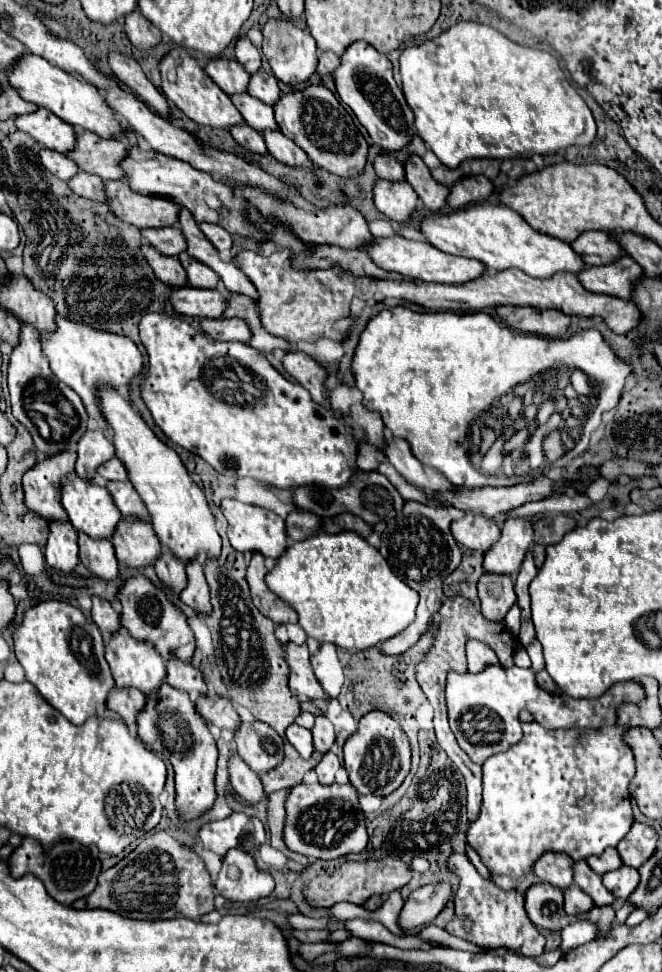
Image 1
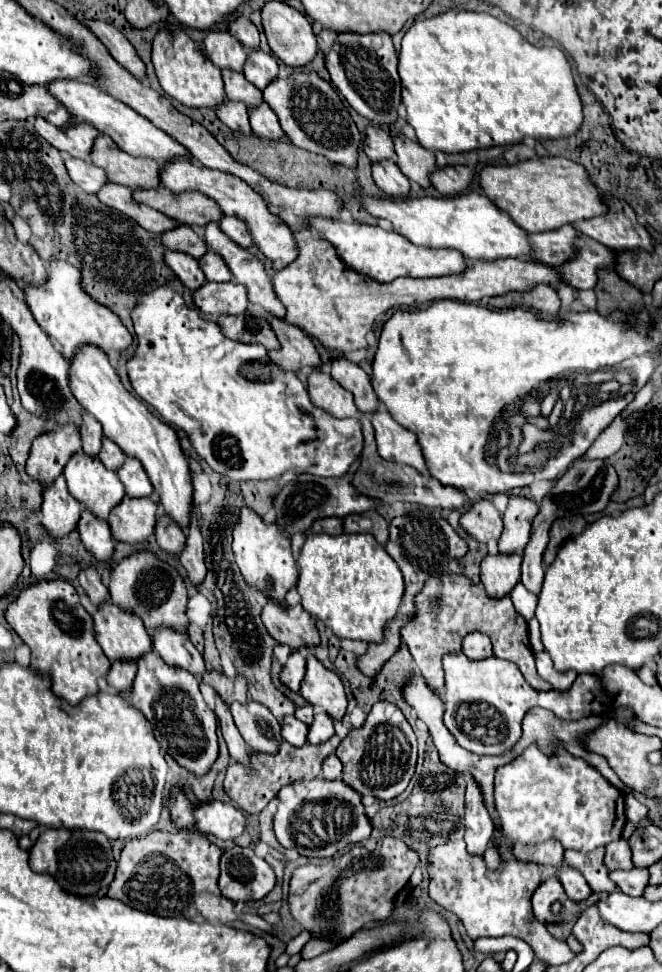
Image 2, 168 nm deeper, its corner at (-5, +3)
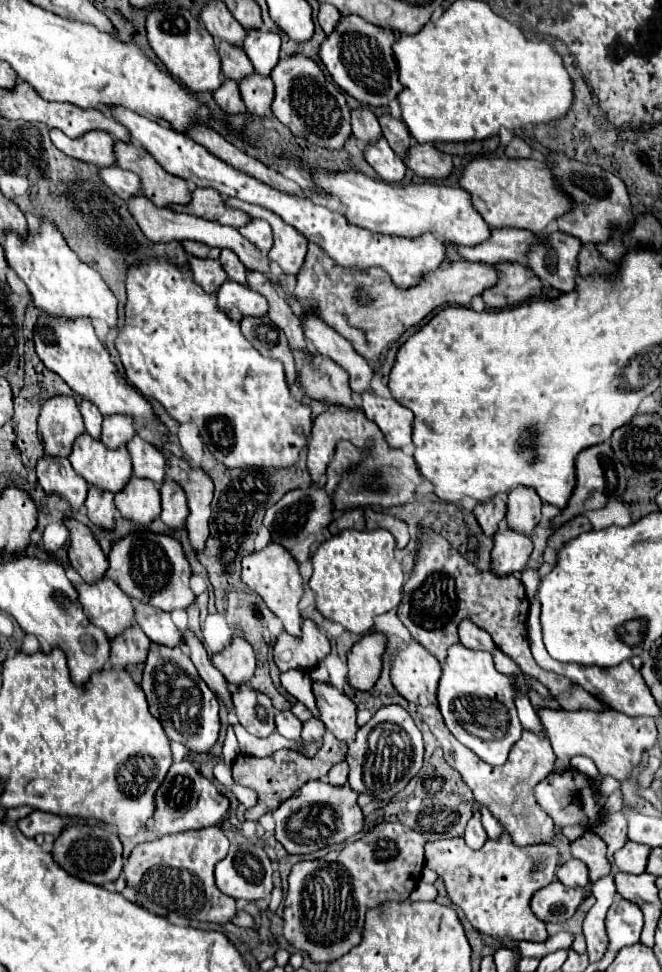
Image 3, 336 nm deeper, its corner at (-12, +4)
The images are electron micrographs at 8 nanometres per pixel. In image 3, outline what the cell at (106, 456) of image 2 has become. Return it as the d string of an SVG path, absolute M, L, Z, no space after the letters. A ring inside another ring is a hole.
M105 417L103 419L103 433L101 441L109 449L117 449L127 445L127 441L135 435L135 421L131 417Z

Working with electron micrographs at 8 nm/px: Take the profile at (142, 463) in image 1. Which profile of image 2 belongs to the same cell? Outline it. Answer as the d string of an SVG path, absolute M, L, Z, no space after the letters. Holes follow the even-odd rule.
M84 346L74 354L70 364L70 386L76 400L102 424L106 438L116 442L126 456L136 458L142 464L154 486L154 492L158 494L158 506L184 530L184 534L188 534L194 488L190 480L188 458L180 448L176 432L122 386L116 370L102 350Z

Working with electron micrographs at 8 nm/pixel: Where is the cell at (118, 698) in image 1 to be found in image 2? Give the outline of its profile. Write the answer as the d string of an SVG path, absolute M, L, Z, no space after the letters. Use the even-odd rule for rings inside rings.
M114 662L106 680L108 680L108 686L116 692L126 692L126 690L132 690L132 682L134 682L134 676L136 676L136 664L132 662Z

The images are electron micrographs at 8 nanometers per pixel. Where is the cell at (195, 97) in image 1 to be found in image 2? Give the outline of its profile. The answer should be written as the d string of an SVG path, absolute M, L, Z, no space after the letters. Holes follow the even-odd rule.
M170 24L162 28L152 44L152 64L156 68L156 76L166 94L174 100L182 102L188 108L216 108L224 104L224 82L220 70L202 54L202 50L190 40L180 24Z

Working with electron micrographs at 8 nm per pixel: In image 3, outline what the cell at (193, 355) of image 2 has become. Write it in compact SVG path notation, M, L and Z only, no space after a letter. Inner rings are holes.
M145 257L137 267L129 267L127 269L127 277L125 277L125 287L127 287L127 305L125 305L125 325L119 331L117 339L115 339L115 349L119 351L121 363L125 367L125 375L127 381L131 385L135 385L137 391L141 391L141 395L145 397L153 397L157 399L165 411L177 421L177 423L195 423L199 427L199 433L207 445L207 449L213 453L213 457L217 461L221 461L227 467L249 467L249 465L257 465L257 467L289 467L297 461L299 451L307 445L307 439L311 437L311 409L307 405L303 405L301 401L295 401L291 397L289 385L285 381L285 373L283 373L283 365L279 361L261 357L251 343L243 337L243 333L239 331L239 323L235 323L225 311L217 309L217 297L205 293L191 277L189 273L183 273L175 261L167 259L167 257Z

